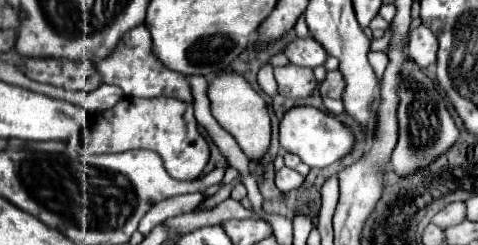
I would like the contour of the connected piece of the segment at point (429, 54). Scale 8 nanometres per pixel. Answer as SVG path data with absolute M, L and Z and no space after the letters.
M421 25L421 27L411 31L411 37L409 37L409 57L421 69L427 69L427 67L431 67L435 63L437 49L439 49L437 37L431 33L429 27Z

